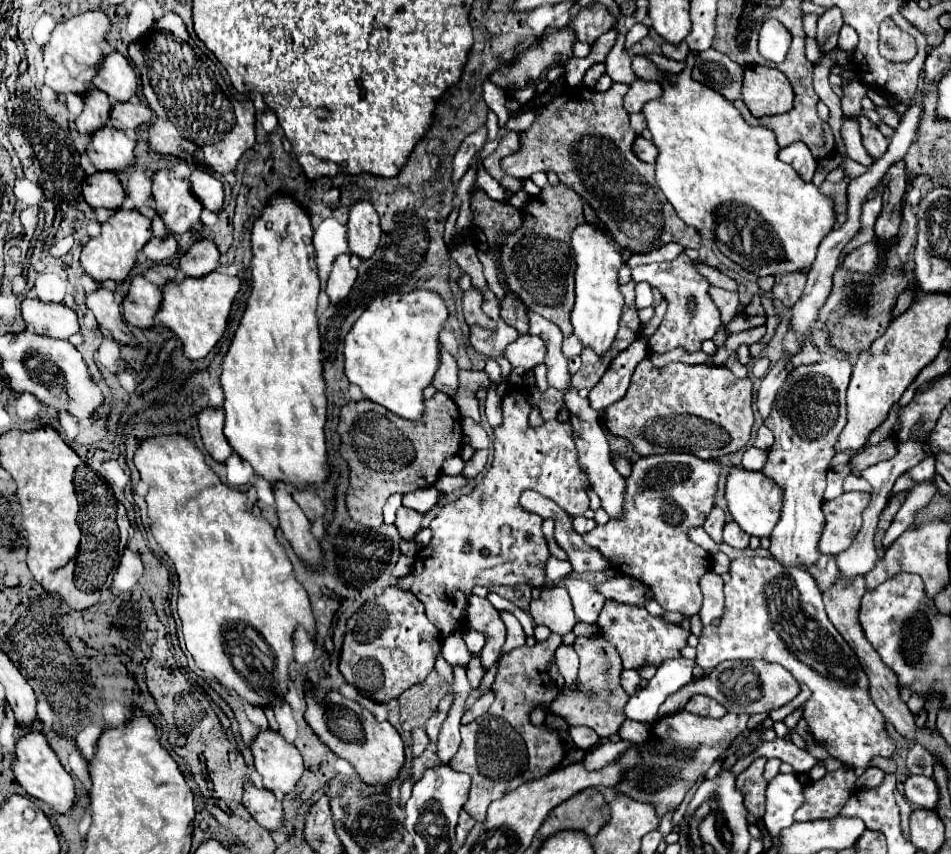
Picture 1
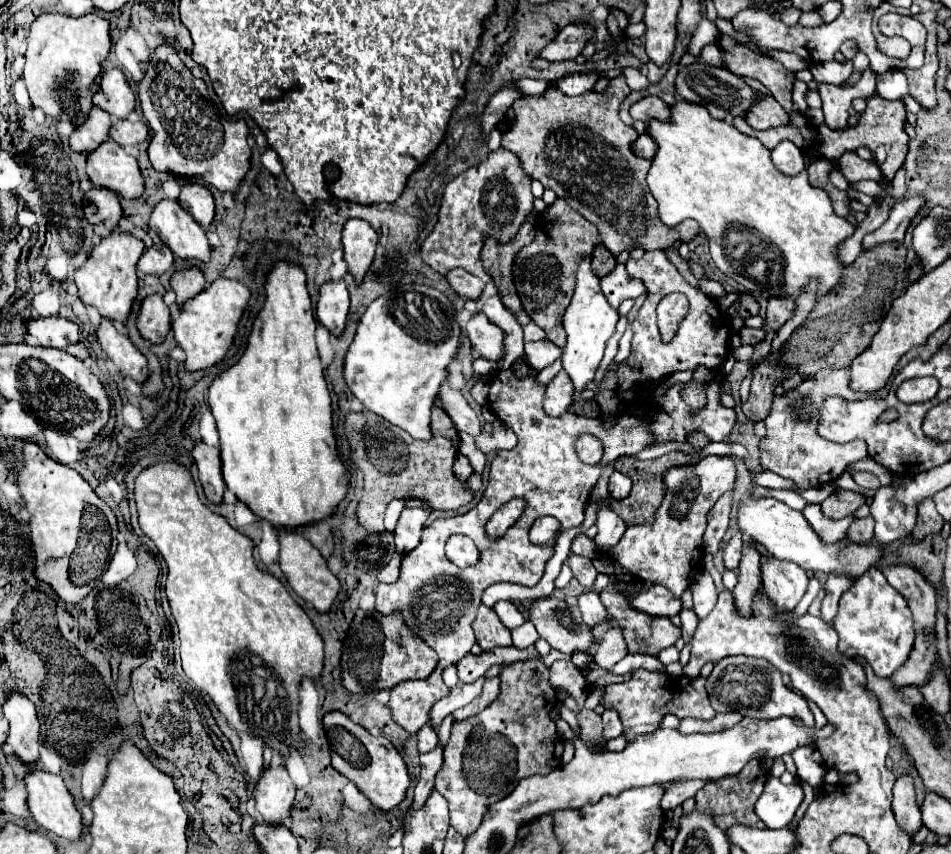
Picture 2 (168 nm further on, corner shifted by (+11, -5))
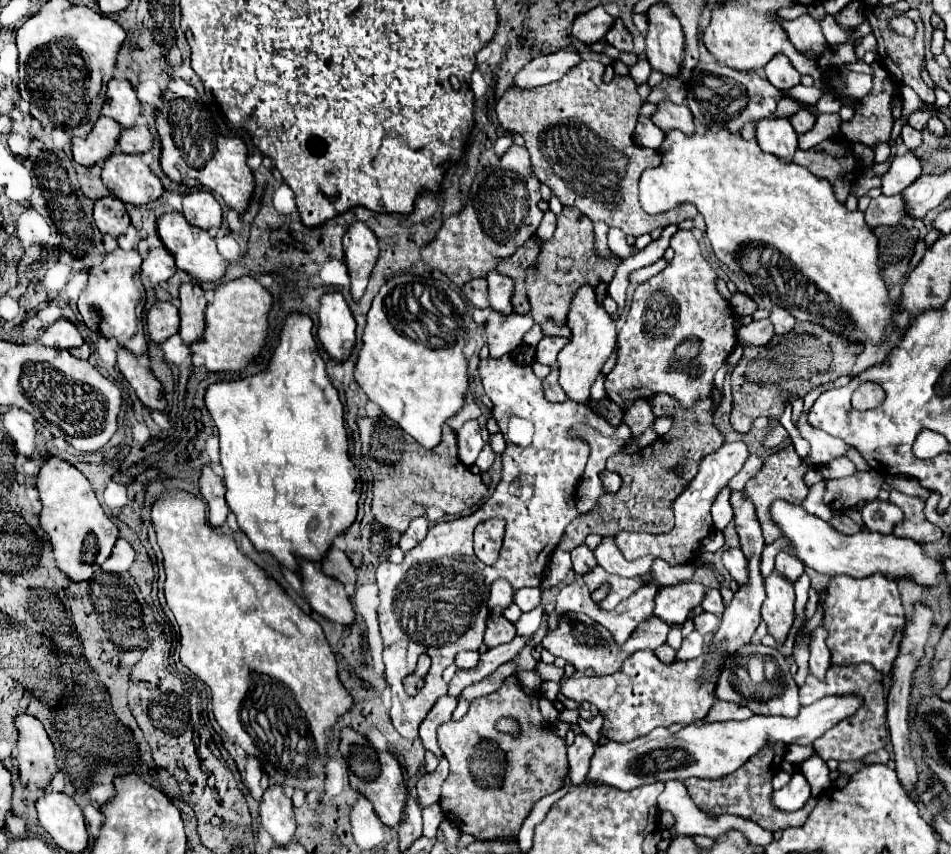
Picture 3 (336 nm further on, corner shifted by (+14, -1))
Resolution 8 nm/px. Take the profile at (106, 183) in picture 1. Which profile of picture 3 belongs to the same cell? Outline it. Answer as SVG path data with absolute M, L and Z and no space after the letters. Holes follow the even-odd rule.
M114 196L94 200L94 220L102 234L110 234L118 238L130 226L130 218L122 200Z

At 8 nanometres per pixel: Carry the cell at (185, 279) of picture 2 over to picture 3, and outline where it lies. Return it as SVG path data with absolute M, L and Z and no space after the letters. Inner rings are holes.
M184 282L178 288L180 296L180 336L186 344L192 344L202 336L206 298L204 290L196 282Z

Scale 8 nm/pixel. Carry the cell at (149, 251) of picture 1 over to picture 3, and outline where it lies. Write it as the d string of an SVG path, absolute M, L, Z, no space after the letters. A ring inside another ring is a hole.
M150 248L146 260L142 262L142 274L152 280L152 284L166 282L176 272L174 258L166 248Z

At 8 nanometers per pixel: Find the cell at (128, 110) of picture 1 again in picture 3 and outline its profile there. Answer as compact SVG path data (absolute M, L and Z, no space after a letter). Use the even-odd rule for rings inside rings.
M148 126L124 128L118 138L118 146L126 154L142 154L152 146L152 134L150 134Z

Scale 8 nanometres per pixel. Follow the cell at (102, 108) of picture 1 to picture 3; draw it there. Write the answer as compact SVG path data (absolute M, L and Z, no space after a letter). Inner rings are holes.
M100 116L100 120L94 124L92 132L86 138L72 138L74 160L82 166L102 162L118 148L116 142L118 136L120 136L120 124L106 116Z

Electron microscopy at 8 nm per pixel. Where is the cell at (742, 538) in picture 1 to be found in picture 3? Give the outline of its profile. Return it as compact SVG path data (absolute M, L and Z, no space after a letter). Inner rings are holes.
M730 548L722 552L722 564L724 568L730 572L730 576L738 582L738 584L746 584L748 580L748 568L746 568L746 558L742 554L740 548Z

